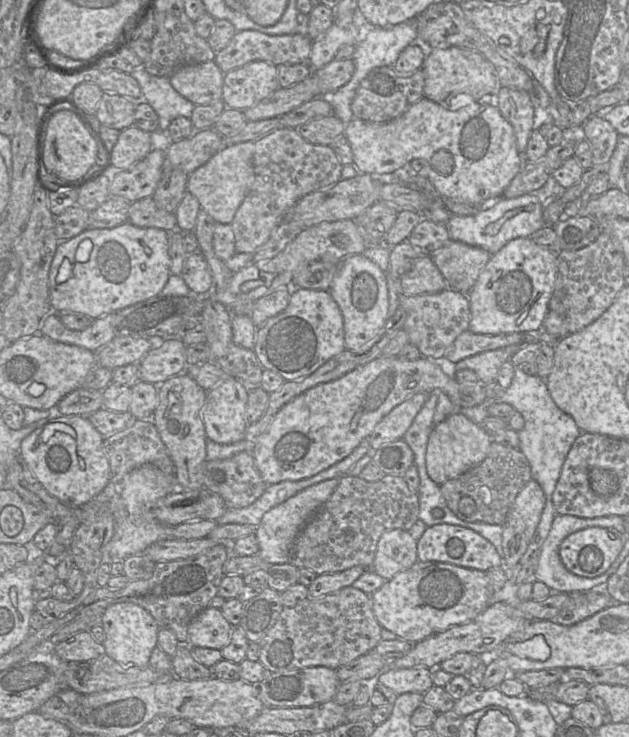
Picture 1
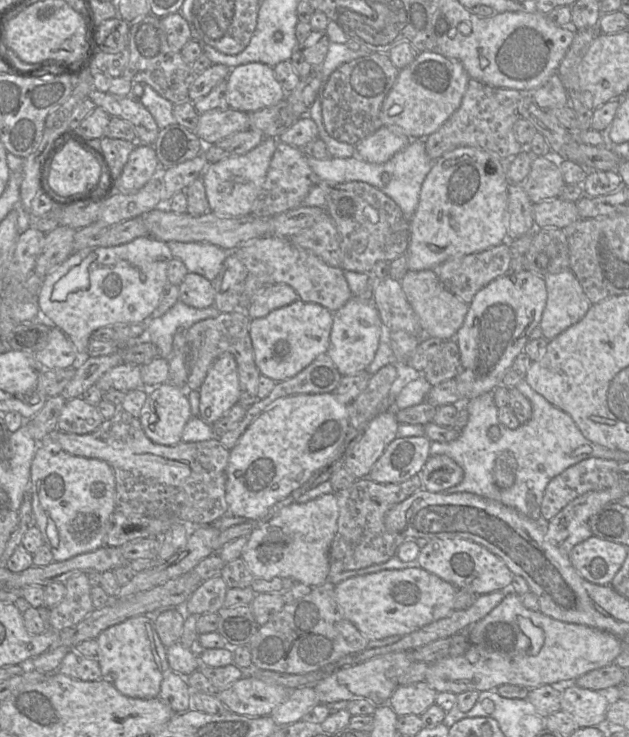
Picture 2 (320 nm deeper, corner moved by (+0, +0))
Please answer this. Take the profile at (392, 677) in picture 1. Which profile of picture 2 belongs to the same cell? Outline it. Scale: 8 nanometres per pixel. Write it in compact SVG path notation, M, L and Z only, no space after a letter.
M426 682L399 686L392 694L388 705L398 716L414 714L422 715L436 702L438 692Z

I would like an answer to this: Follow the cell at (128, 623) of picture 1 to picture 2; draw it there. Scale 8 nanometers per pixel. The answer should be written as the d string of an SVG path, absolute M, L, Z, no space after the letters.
M144 615L131 617L102 631L96 640L102 678L110 680L121 694L128 697L159 697L161 682L172 670L166 648L159 639L153 621Z

